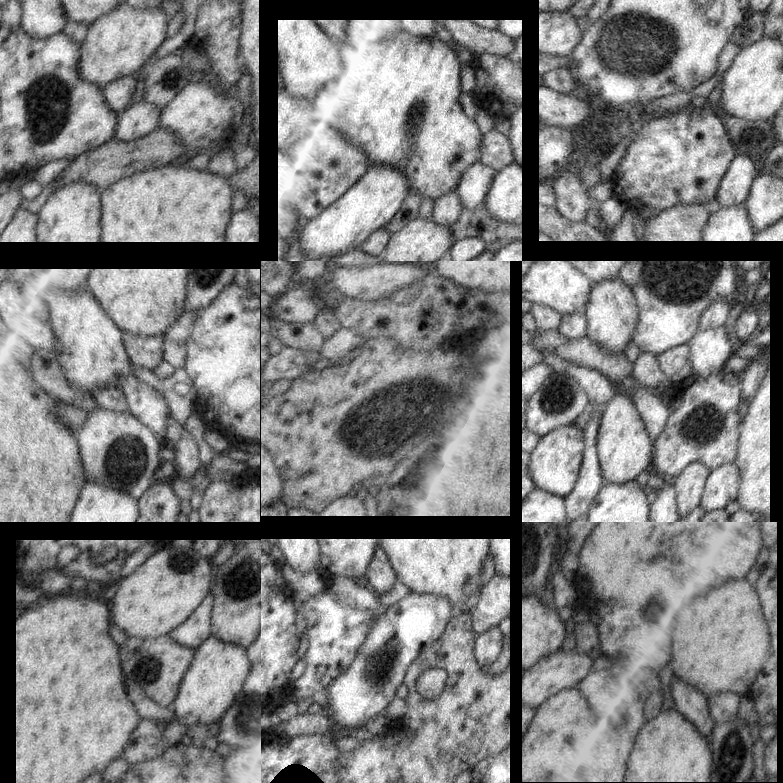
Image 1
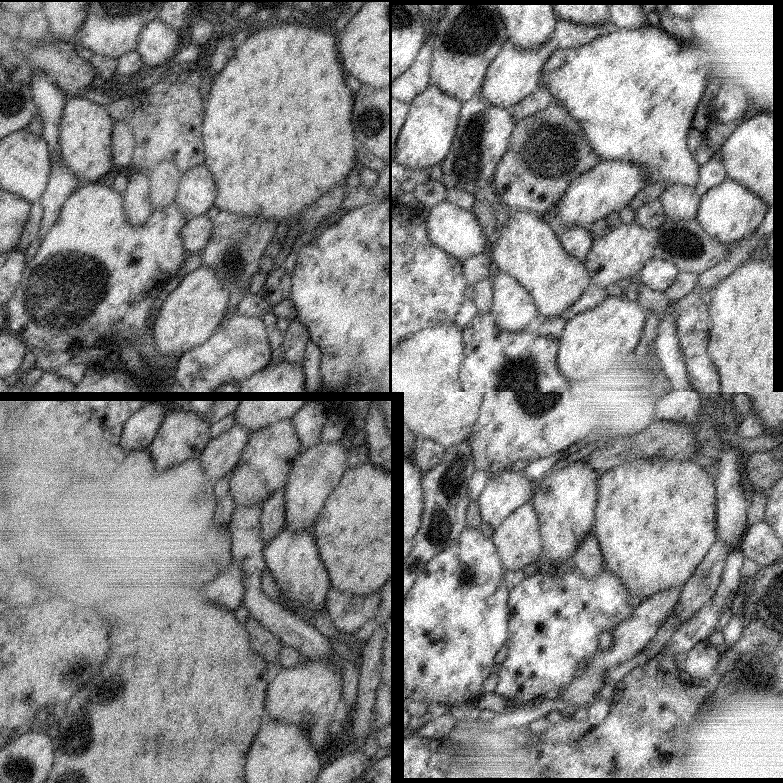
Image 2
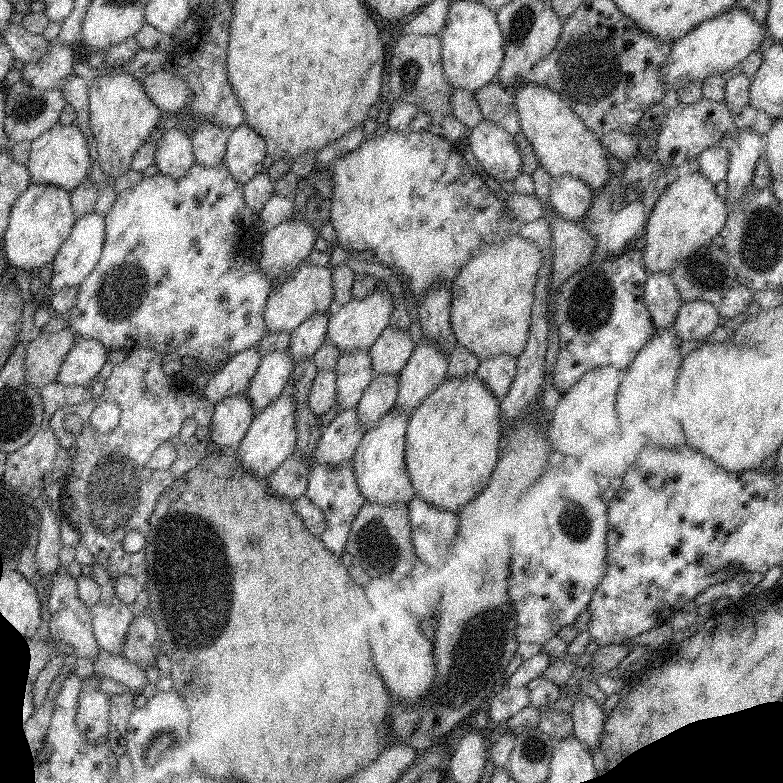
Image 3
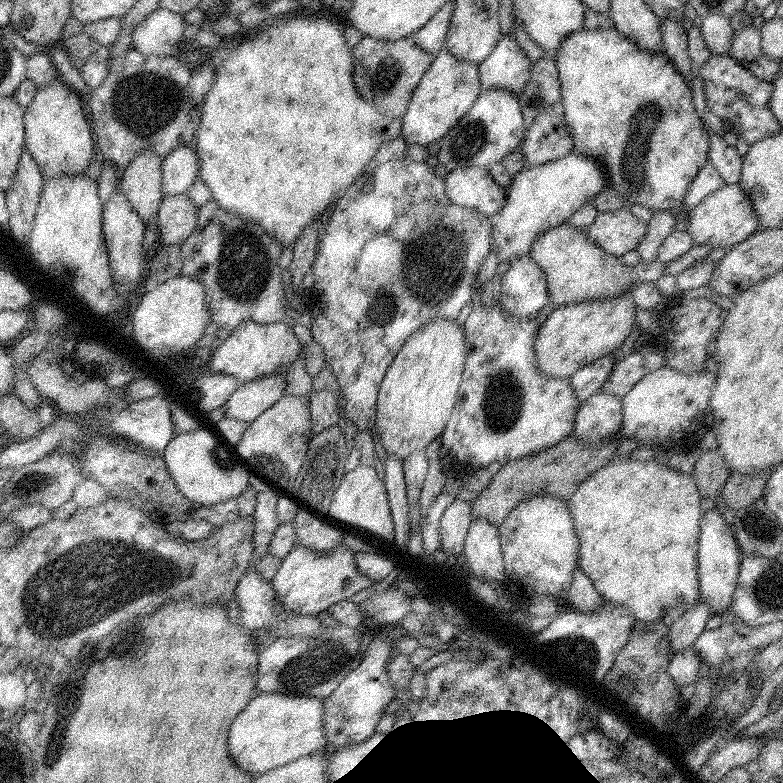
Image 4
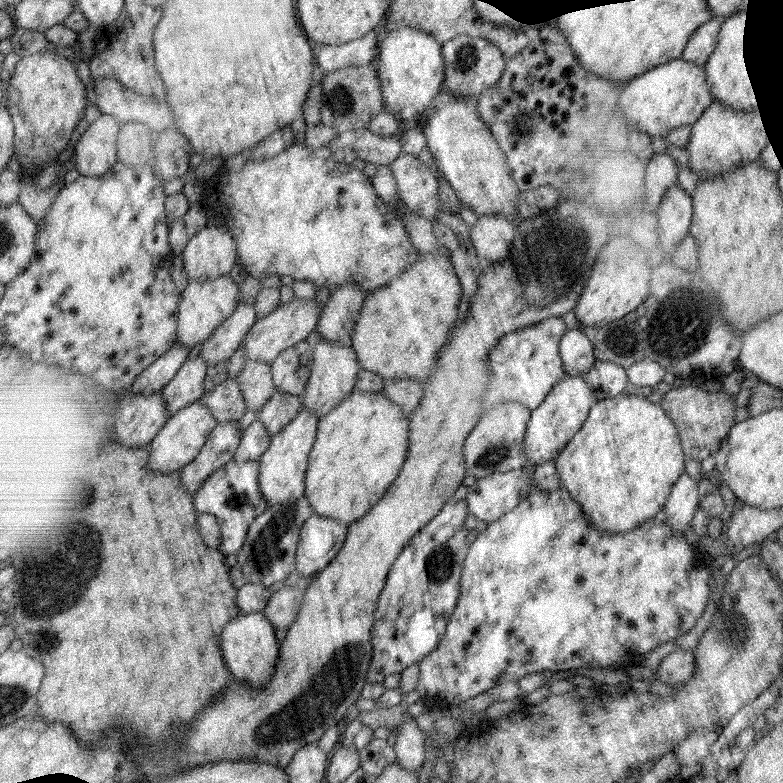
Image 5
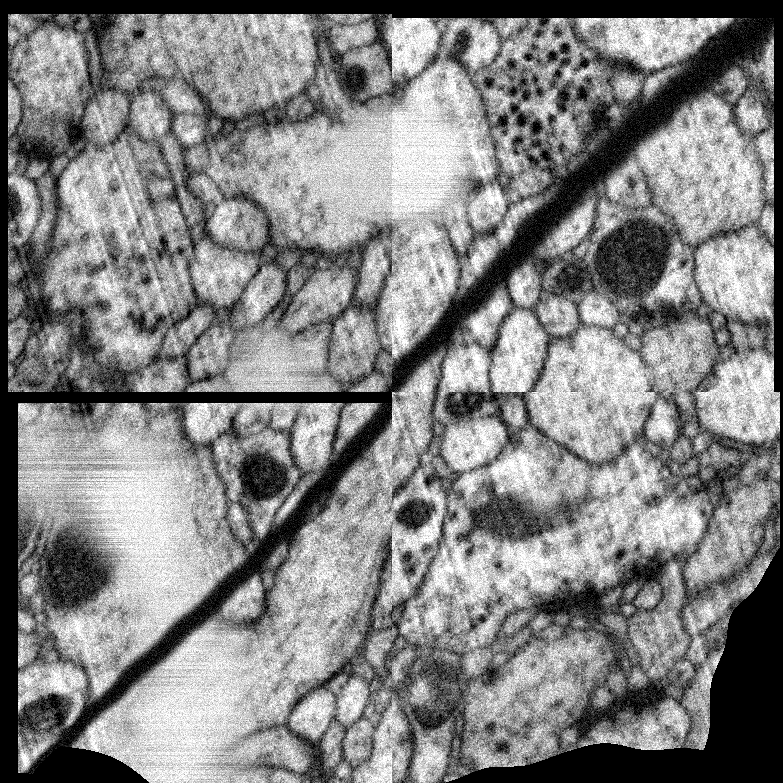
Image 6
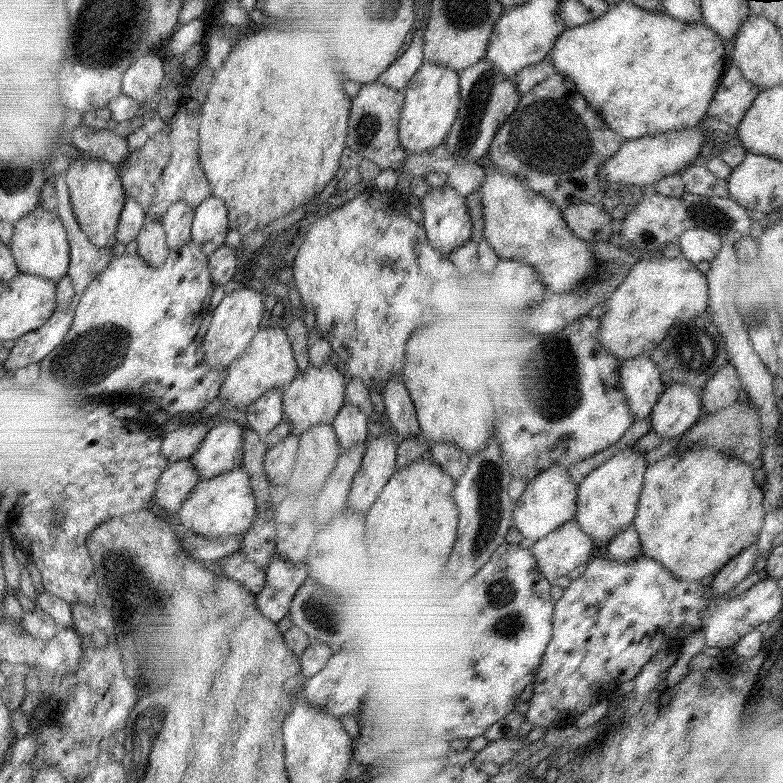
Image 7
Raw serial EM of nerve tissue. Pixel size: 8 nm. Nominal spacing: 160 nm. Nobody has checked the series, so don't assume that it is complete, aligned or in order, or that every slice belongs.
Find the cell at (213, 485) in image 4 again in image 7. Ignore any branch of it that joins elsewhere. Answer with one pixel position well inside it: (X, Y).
(221, 507)

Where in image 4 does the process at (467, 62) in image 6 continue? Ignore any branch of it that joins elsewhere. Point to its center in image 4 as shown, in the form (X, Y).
(494, 126)

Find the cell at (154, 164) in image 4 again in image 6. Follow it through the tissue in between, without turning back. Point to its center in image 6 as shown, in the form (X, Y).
(149, 118)

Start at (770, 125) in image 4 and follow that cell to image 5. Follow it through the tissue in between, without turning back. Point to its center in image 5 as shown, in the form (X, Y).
(700, 45)

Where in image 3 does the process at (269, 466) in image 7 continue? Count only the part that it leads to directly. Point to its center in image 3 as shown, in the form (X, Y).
(322, 395)

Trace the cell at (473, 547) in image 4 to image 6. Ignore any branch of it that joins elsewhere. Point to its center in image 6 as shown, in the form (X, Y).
(464, 446)

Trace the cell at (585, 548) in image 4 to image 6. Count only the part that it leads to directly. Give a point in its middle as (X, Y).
(592, 397)

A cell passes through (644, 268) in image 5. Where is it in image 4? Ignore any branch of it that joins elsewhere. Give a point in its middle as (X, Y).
(571, 338)

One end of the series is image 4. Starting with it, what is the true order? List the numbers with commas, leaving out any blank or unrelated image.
4, 1, 2, 7, 3, 5, 6

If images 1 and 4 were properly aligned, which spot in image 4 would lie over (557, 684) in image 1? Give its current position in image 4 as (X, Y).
(281, 388)

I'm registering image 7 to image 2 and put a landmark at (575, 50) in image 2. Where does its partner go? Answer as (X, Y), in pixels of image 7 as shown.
(568, 39)

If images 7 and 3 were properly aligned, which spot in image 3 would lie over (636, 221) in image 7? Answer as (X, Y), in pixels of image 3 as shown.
(664, 150)

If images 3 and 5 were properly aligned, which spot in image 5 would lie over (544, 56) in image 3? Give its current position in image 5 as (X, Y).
(482, 104)

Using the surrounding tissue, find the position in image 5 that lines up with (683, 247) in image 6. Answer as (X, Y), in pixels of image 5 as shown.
(731, 311)

